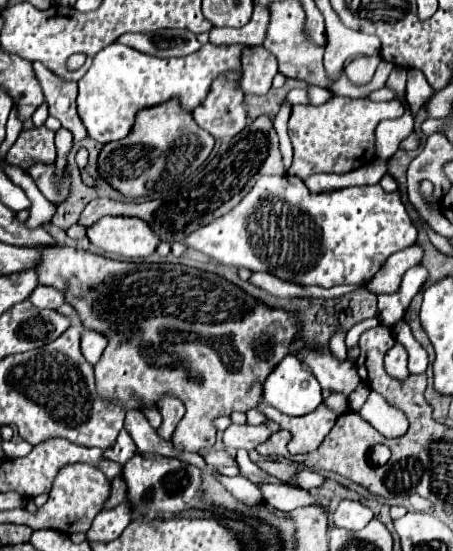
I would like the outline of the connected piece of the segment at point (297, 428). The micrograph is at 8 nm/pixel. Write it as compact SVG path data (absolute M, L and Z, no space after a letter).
M265 403L259 405L259 411L265 413L271 421L279 423L283 429L291 431L293 439L287 445L291 453L315 451L337 419L337 413L333 413L325 403L321 403L311 415L305 415L305 417L287 417Z

